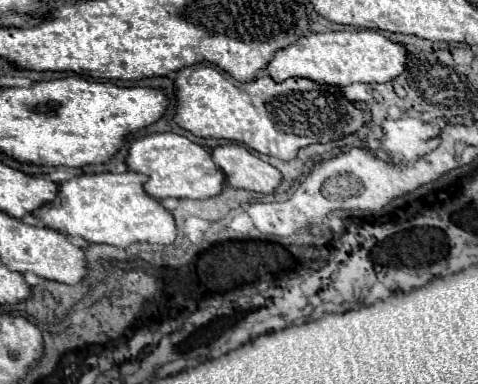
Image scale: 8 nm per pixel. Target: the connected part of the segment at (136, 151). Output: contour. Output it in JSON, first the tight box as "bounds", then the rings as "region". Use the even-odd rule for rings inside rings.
{"bounds":[126,132,224,198],"region":[[[172,132],[148,134],[130,142],[126,166],[132,172],[148,176],[148,182],[144,182],[144,190],[152,198],[210,198],[220,194],[224,186],[224,174],[212,162],[208,148],[198,146],[186,136]]]}

